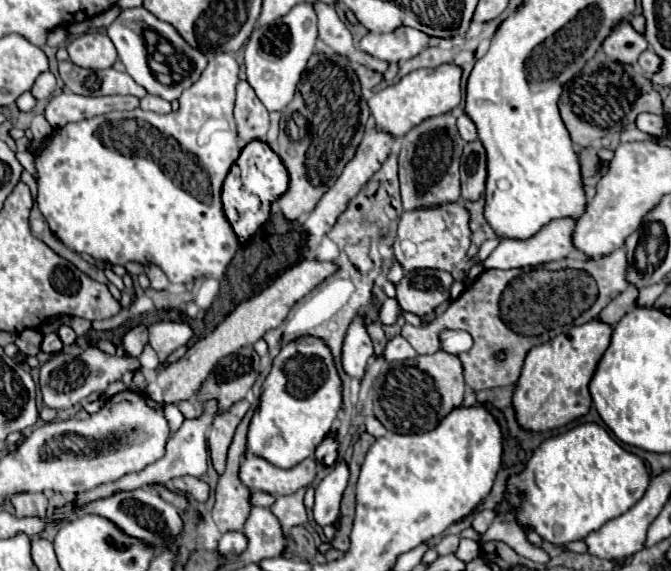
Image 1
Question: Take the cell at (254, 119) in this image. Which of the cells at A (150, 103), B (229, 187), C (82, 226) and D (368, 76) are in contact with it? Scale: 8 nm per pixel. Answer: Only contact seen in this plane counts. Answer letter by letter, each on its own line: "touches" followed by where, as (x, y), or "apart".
A: apart
B: touches (253, 141)
C: touches (234, 116)
D: apart

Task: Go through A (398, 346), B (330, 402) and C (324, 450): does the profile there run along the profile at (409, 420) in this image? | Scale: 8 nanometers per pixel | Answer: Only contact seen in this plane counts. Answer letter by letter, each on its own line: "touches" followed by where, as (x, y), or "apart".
A: touches (402, 359)
B: apart
C: apart

